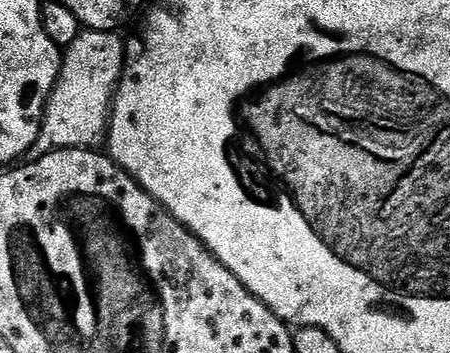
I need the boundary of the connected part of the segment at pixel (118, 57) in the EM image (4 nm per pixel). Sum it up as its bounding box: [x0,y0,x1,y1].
[32,30,127,155]

